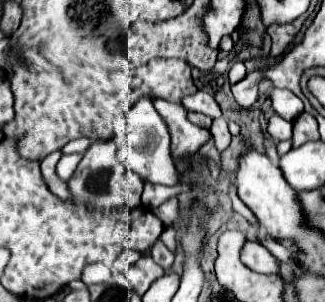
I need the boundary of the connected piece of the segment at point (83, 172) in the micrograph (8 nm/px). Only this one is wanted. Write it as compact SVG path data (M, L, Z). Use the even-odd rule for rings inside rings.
M112 140L108 142L94 142L86 152L82 162L78 164L74 176L68 180L68 190L70 190L70 202L74 206L84 206L88 212L96 214L108 214L112 210L132 210L142 206L140 196L142 196L142 186L144 182L132 168L126 168L118 158L116 158L116 144Z

